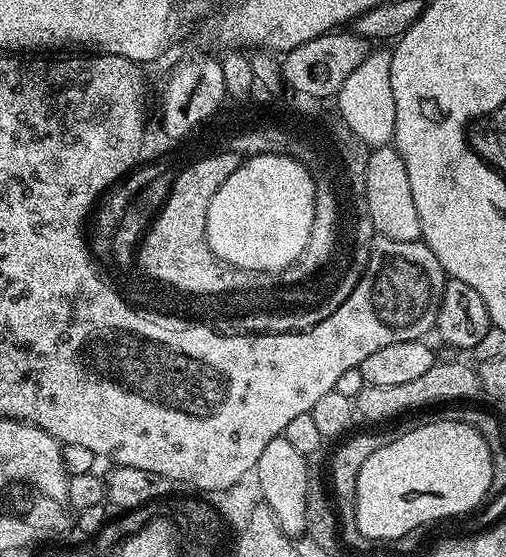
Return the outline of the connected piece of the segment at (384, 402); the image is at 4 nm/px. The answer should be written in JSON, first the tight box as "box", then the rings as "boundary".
{"box":[355,360,481,422],"boundary":[[[449,360],[446,364],[434,362],[431,370],[425,371],[420,378],[411,382],[403,382],[400,386],[366,386],[355,399],[355,408],[369,420],[377,422],[393,422],[396,416],[409,412],[412,408],[425,408],[428,404],[444,405],[446,402],[469,402],[473,395],[481,392],[481,383],[477,380],[476,371],[465,364],[456,364]]]}

